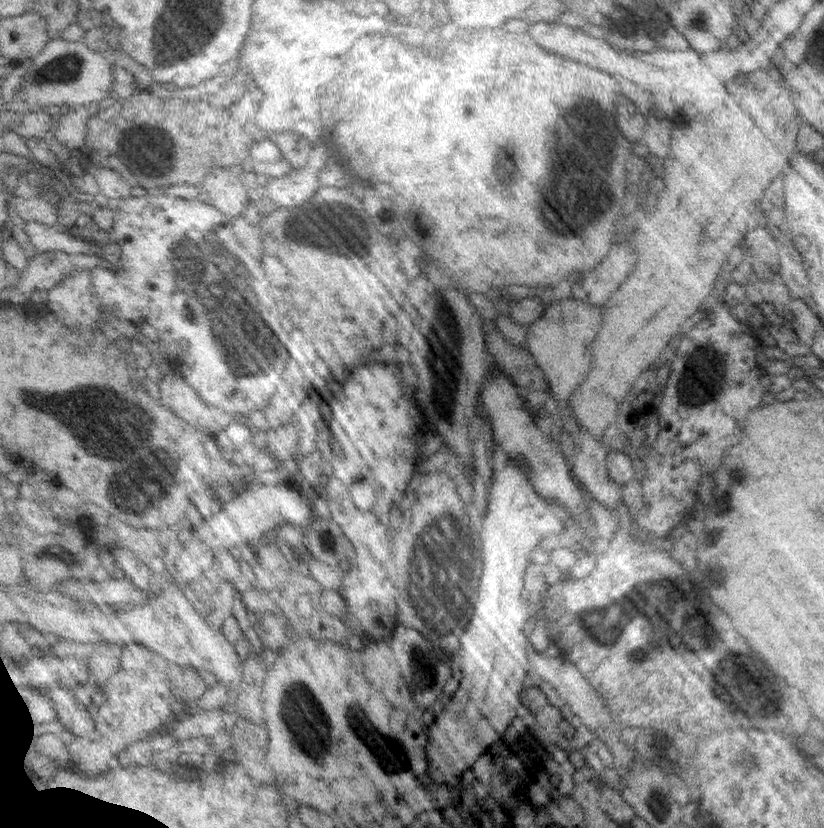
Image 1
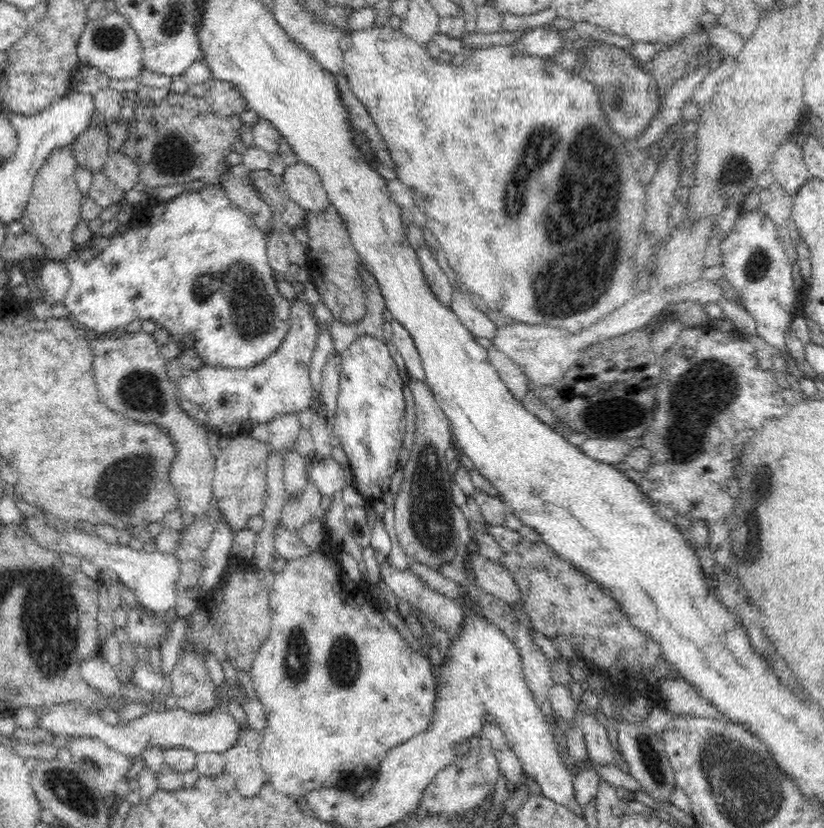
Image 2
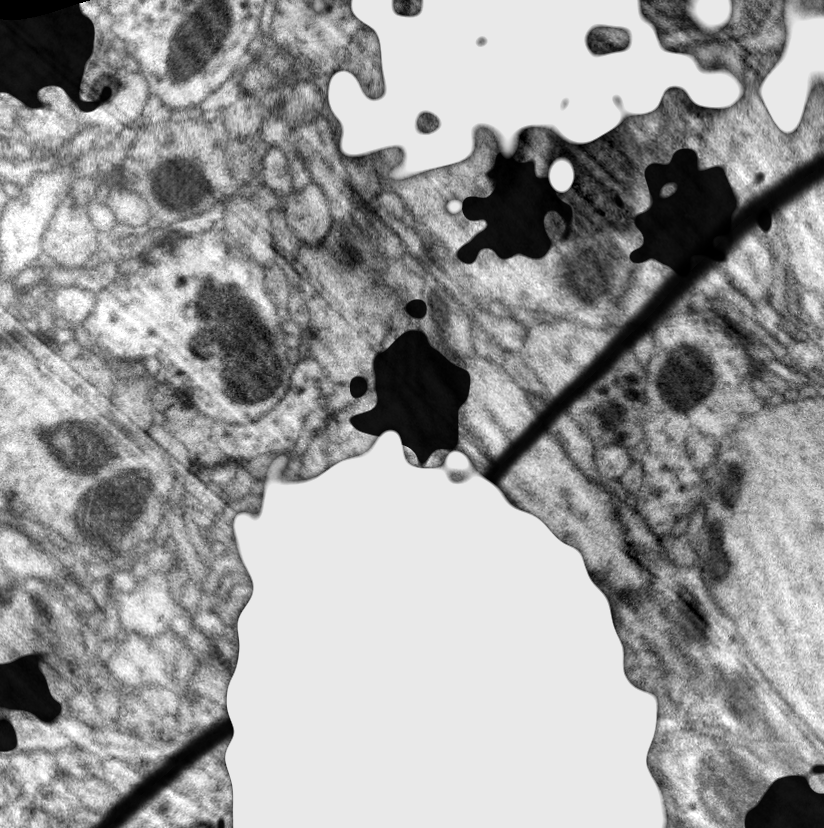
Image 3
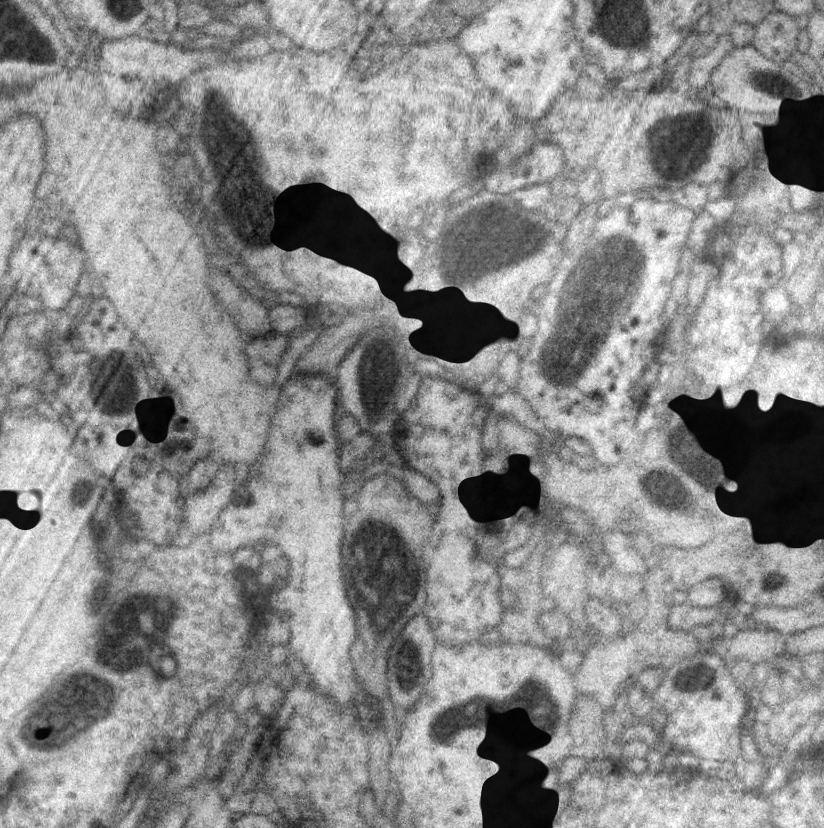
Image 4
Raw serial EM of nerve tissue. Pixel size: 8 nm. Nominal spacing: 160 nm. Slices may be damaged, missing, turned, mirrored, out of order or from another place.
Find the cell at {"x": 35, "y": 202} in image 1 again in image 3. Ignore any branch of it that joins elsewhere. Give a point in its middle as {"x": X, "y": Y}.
{"x": 70, "y": 239}

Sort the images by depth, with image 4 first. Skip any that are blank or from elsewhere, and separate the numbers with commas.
4, 1, 3, 2

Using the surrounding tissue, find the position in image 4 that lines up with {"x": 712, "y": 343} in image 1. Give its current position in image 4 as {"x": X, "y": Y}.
{"x": 107, "y": 348}

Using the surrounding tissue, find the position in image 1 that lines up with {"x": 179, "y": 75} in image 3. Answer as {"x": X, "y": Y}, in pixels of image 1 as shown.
{"x": 158, "y": 58}

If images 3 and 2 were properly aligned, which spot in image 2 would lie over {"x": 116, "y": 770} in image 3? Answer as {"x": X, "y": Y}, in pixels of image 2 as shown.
{"x": 110, "y": 732}

